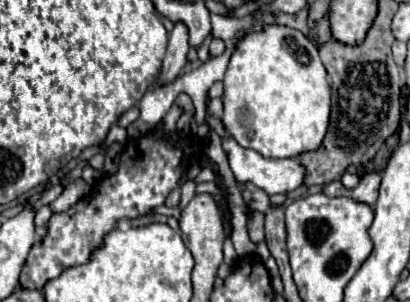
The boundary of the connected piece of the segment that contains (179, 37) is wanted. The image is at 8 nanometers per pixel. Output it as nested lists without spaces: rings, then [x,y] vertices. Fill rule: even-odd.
[[[176,23],[174,31],[170,33],[170,39],[168,39],[168,49],[166,49],[166,57],[162,61],[162,69],[160,69],[158,79],[154,83],[156,87],[168,85],[180,75],[182,67],[186,65],[188,49],[190,49],[190,45],[188,45],[188,29],[182,23]]]

